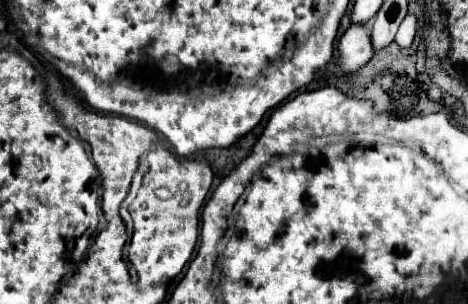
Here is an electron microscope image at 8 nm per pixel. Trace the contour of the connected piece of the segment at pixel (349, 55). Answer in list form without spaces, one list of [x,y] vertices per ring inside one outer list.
[[[352,24],[340,38],[340,68],[352,74],[372,58],[372,40],[368,24]]]

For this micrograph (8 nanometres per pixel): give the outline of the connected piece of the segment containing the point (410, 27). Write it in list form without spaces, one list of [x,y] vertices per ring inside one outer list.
[[[408,14],[408,16],[404,18],[404,22],[400,24],[400,30],[398,30],[398,34],[396,34],[396,42],[398,42],[400,46],[404,46],[404,48],[406,48],[406,46],[412,46],[416,32],[418,32],[418,16],[416,16],[416,14]]]

